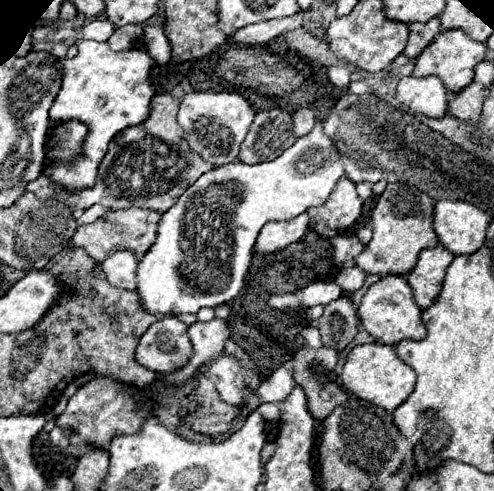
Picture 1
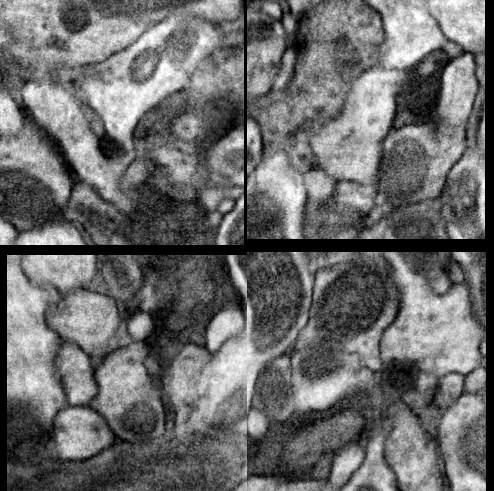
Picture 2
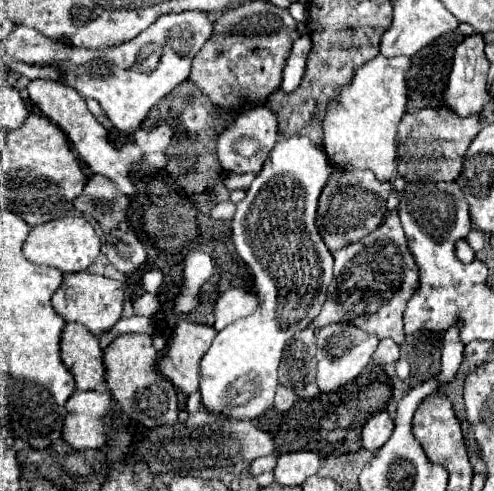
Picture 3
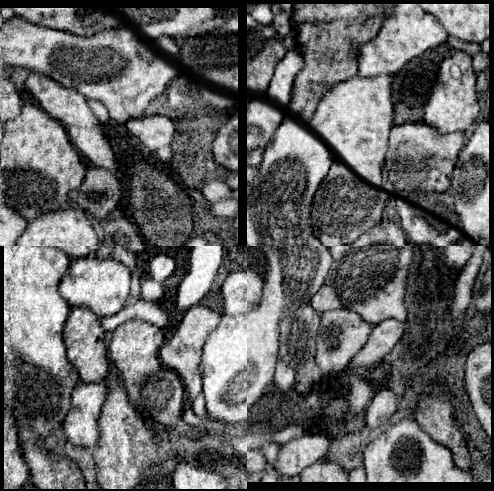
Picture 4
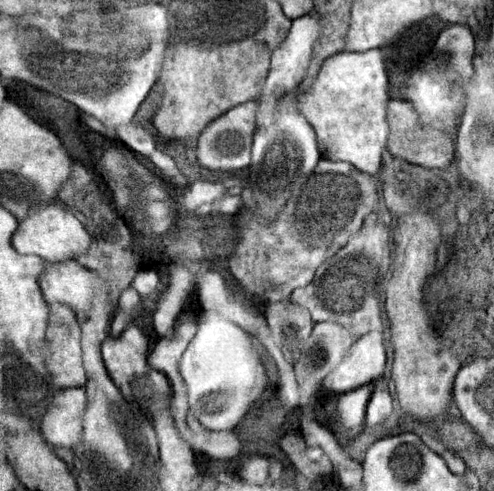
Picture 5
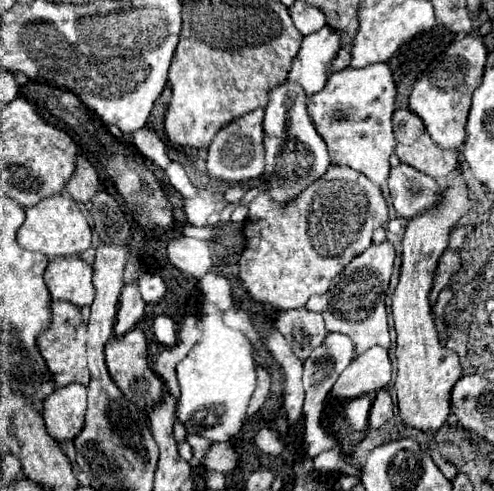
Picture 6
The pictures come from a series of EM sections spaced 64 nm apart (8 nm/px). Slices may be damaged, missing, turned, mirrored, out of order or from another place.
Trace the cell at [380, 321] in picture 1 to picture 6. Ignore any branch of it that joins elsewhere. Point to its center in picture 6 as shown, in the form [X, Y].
[66, 279]

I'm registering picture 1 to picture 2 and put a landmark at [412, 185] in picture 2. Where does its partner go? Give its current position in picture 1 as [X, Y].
[43, 215]

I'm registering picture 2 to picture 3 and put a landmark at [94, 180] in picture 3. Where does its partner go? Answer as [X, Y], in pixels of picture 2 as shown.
[82, 185]

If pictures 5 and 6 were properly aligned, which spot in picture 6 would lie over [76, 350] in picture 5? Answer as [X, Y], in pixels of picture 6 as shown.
[81, 350]

